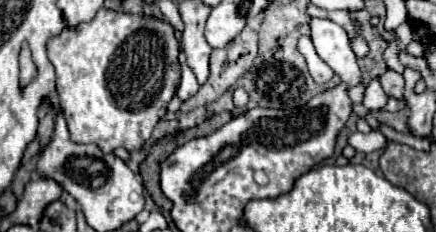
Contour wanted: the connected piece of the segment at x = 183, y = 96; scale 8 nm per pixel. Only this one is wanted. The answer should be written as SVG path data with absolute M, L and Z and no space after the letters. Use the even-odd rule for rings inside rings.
M180 51L180 61L182 61L182 83L178 87L178 99L188 101L196 91L198 91L198 81L194 75L190 75L190 67L186 67L186 57Z

